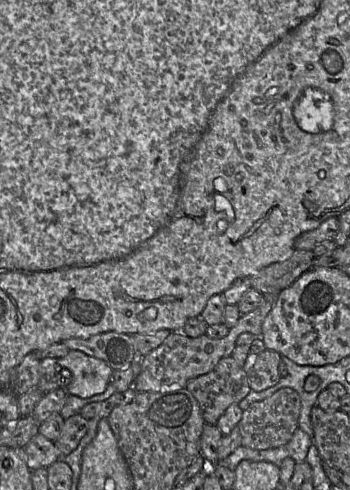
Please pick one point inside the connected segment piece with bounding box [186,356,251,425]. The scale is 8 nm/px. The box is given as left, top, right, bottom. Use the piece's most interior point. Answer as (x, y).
(227, 384)

